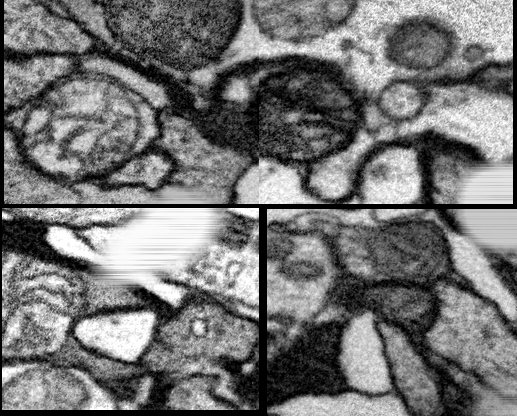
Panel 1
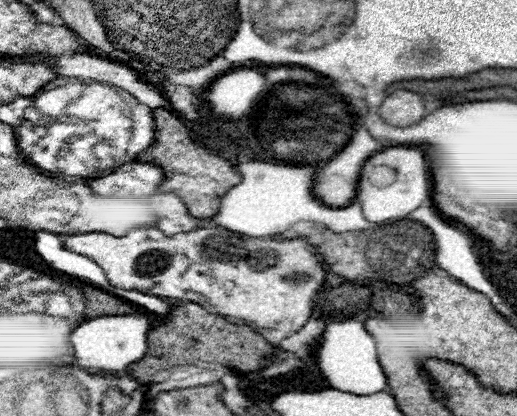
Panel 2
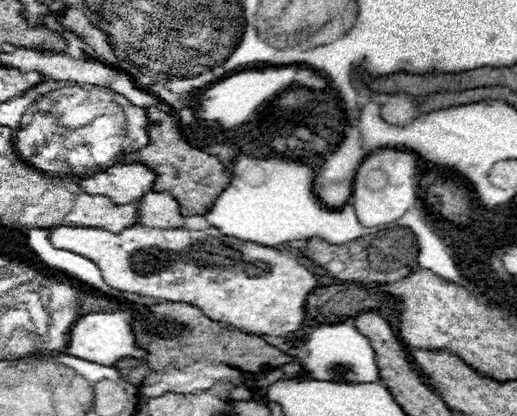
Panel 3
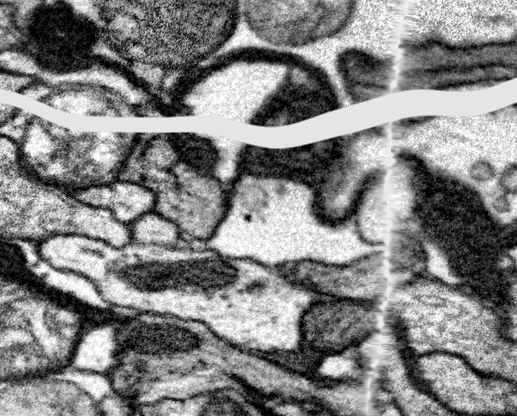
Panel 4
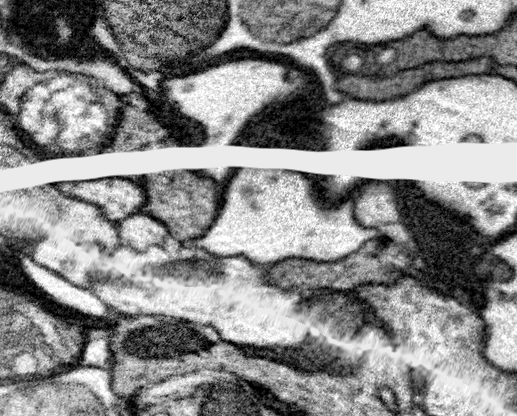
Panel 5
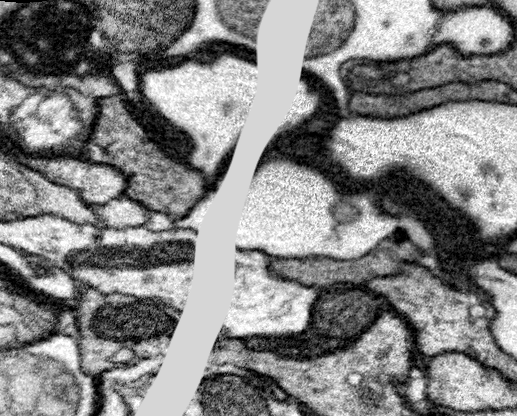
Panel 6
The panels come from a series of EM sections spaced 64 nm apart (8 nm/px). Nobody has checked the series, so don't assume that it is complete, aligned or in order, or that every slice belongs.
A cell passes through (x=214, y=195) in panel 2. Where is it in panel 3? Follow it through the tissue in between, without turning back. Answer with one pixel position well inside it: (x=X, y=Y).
(x=195, y=179)

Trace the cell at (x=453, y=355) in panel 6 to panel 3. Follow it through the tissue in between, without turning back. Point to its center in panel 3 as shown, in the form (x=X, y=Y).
(x=503, y=408)

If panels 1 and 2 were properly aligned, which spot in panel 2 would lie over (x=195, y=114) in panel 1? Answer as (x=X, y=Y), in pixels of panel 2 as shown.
(x=194, y=116)

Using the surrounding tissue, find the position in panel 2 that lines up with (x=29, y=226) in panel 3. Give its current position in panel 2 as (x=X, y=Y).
(x=31, y=230)

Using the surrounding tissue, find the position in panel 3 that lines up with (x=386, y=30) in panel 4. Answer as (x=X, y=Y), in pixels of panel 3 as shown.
(x=385, y=34)

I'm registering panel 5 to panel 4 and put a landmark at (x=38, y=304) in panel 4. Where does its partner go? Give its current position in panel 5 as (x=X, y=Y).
(x=47, y=312)

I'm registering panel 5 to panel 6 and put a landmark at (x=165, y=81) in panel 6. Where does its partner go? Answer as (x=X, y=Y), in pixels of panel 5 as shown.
(x=185, y=84)

